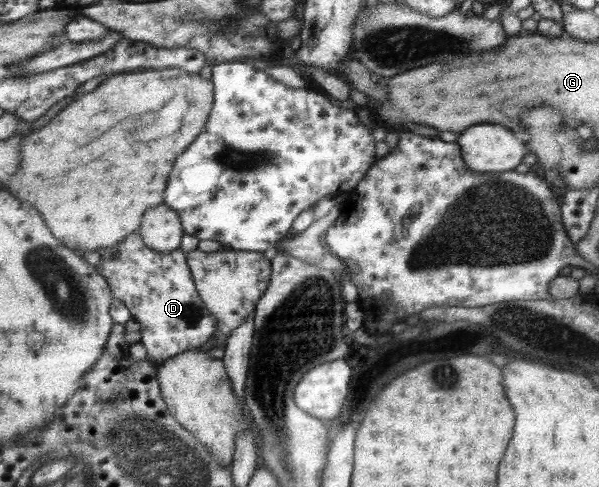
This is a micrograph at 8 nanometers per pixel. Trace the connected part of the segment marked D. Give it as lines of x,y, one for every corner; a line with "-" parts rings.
136,234
124,237
115,246
118,252
112,259
100,257
100,264
95,269
108,282
112,297
120,300
131,319
138,323
145,361
160,364
186,349
207,348
207,340
217,331
217,318
210,316
193,285
184,251
155,253

